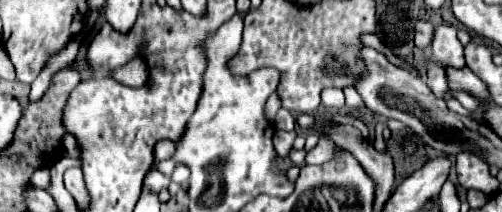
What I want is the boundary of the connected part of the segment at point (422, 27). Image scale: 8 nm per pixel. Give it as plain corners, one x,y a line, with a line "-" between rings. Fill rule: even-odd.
418,21
416,23
416,35
414,35
416,47
420,47
422,51
430,49
430,45
432,45
432,33
434,33
434,25
432,23

